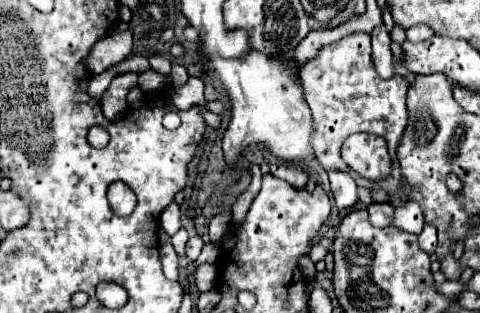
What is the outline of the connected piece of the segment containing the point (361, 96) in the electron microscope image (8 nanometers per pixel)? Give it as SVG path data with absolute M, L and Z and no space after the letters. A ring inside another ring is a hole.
M365 32L349 34L341 38L339 42L323 46L319 56L301 68L299 76L301 76L299 82L303 86L303 100L307 102L311 110L311 120L313 120L311 142L313 142L313 150L319 164L325 170L341 170L351 174L357 186L363 186L367 190L383 188L389 192L393 206L403 206L407 200L397 192L401 186L401 170L399 170L395 148L407 126L407 108L405 108L405 96L409 90L407 80L399 74L391 76L389 80L383 80L377 74L371 62L371 36ZM355 132L371 132L385 138L389 146L389 156L391 156L389 176L377 182L365 180L361 176L355 176L351 168L343 162L341 146L345 138Z

